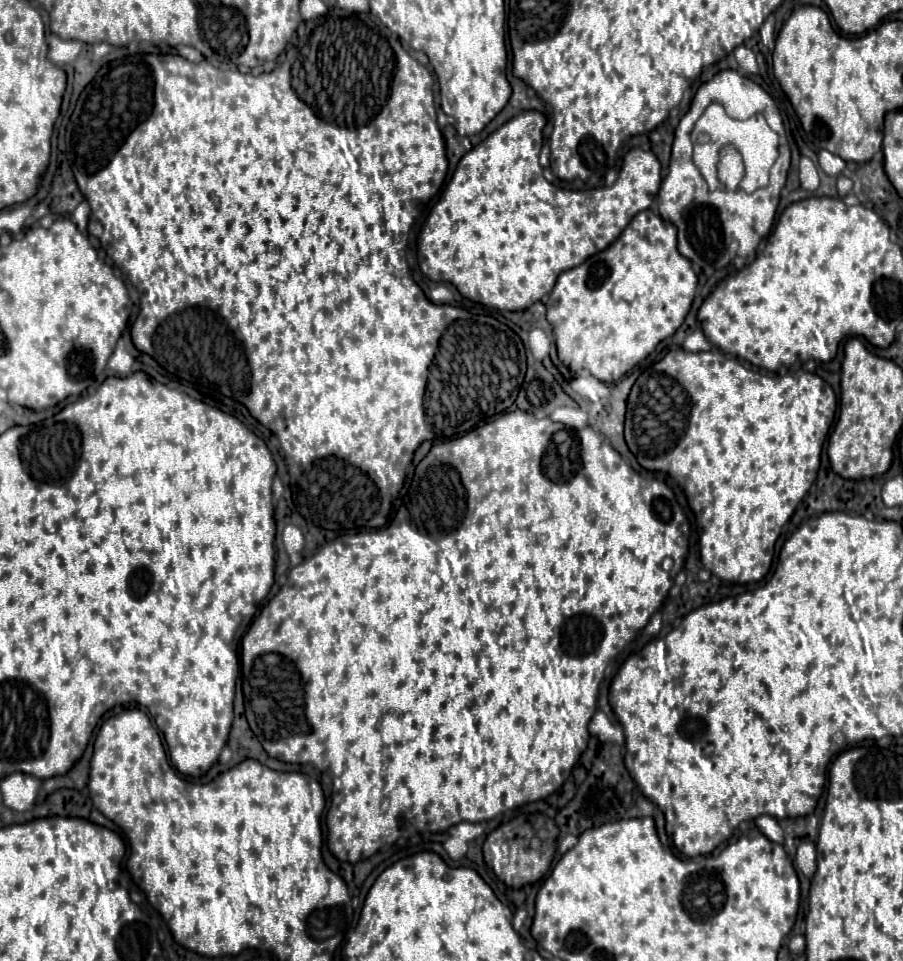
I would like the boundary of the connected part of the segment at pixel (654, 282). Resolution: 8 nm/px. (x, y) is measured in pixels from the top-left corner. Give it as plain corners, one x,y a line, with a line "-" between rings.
647,208
647,210
639,212
637,216
633,216
633,220
627,224
627,228
621,232
621,236
619,236
615,242
611,242
605,250
601,250
601,252
589,256
583,264
561,272
561,276
557,278
557,284
555,284
555,288
551,290
549,300
547,300
547,320
549,320
549,324
553,326
553,334
555,334
555,344
557,344
559,360
561,360
567,368
571,368
573,372
577,372
577,370
581,370
581,368
589,370
589,372
591,372
597,380
601,380
601,382
619,380
631,366
635,366
635,364
637,364
639,360
643,360
649,352
653,352
655,346
657,346
661,340
665,340
665,338
669,338
669,336
675,334
675,330
683,324
683,320
685,320
685,316
687,316
687,312
689,312
689,308
691,308
691,302
693,302
693,296
695,296
695,286
697,286
697,276
695,276
695,272
693,272
693,268
691,268
691,262
689,262
685,256
681,256
679,250
677,250
677,228
675,228
671,222
665,222
653,208

